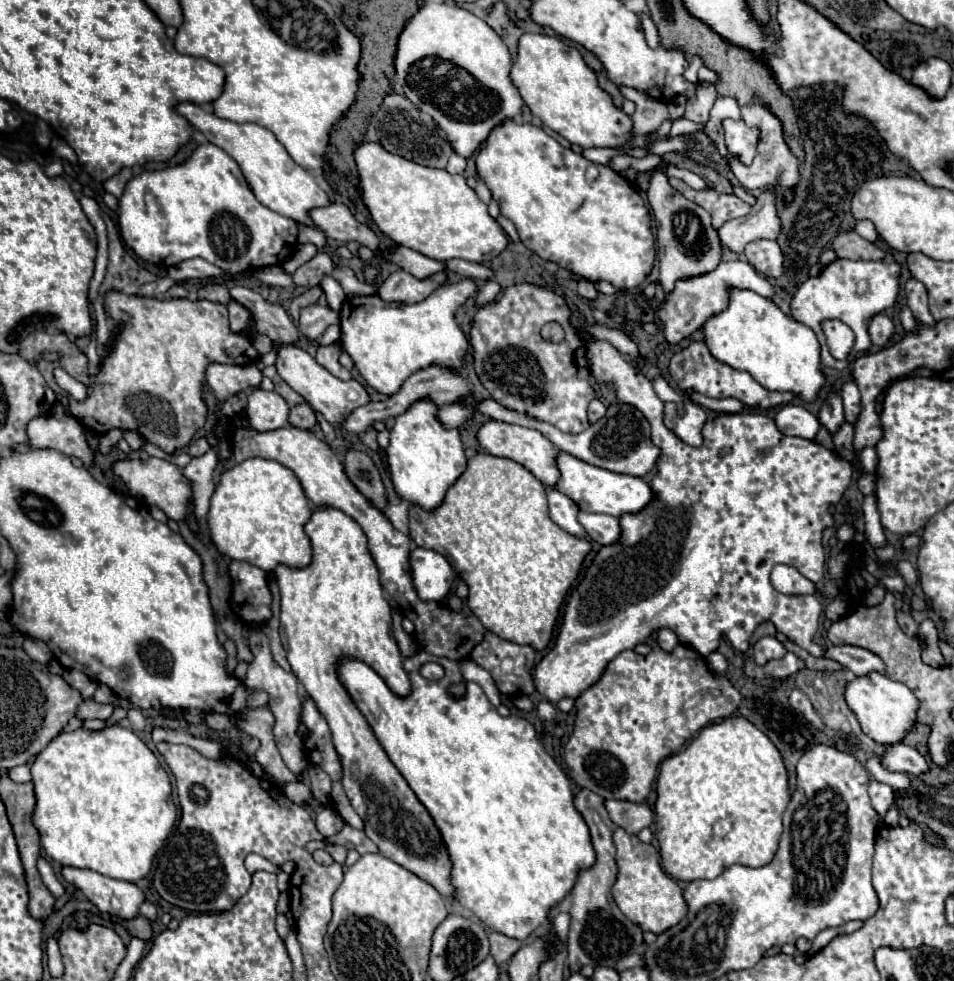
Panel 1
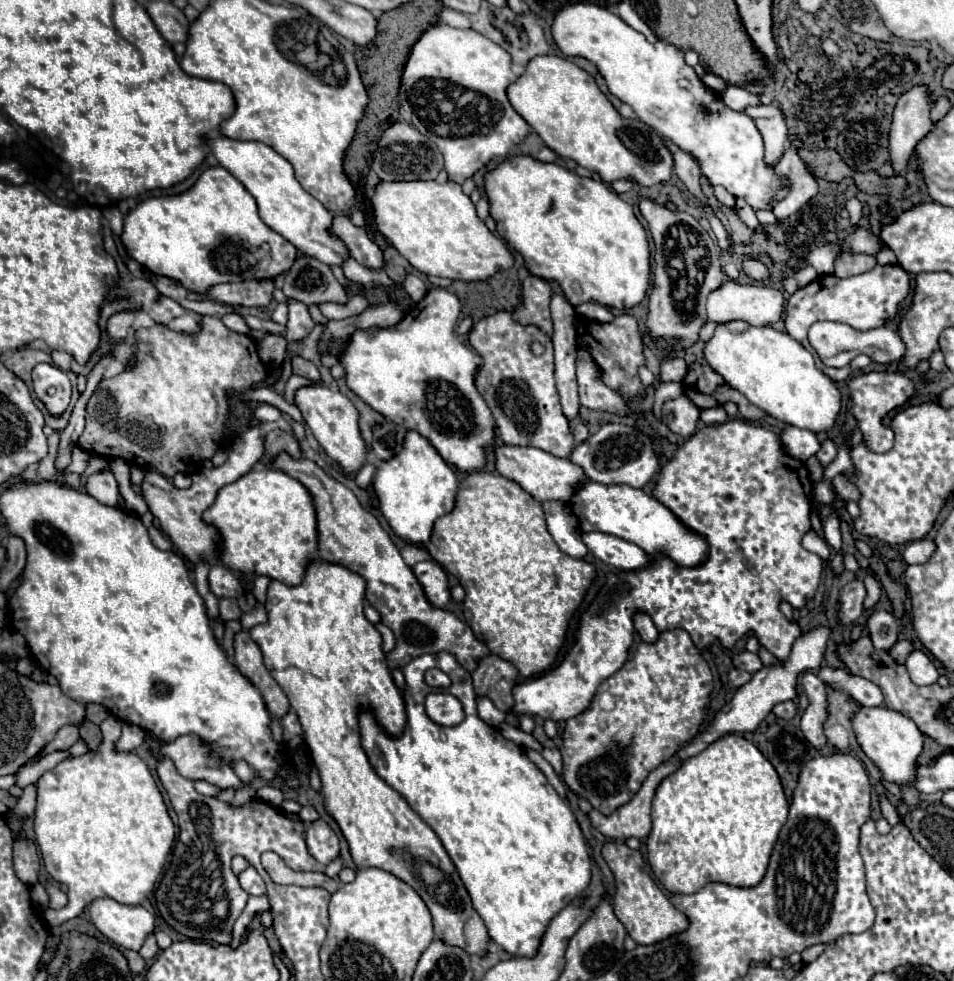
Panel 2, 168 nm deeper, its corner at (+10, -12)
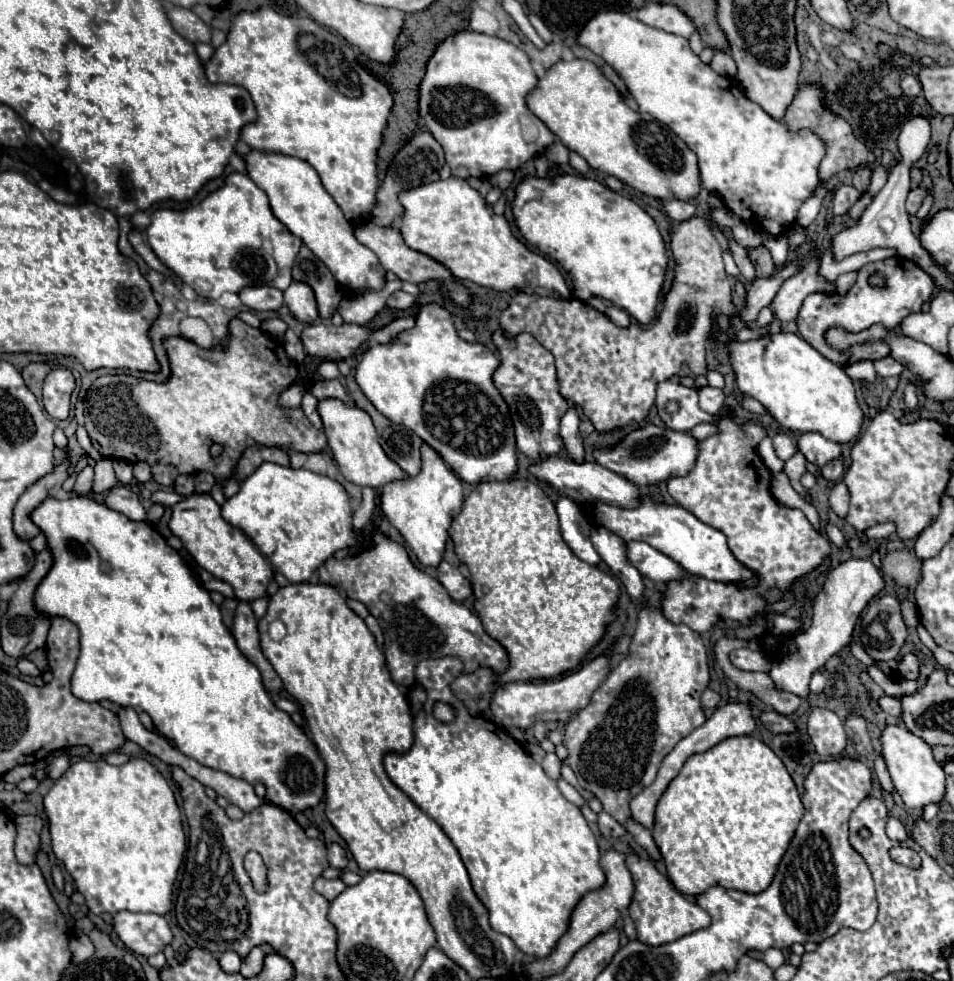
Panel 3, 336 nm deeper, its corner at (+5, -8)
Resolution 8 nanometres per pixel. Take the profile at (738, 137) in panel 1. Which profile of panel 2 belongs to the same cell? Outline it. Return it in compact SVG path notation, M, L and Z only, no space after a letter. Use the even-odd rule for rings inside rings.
M584 2L568 4L554 14L552 36L564 56L582 56L582 58L594 62L598 72L604 76L608 90L616 98L620 98L624 104L632 106L632 110L636 112L636 116L642 122L652 126L658 134L670 138L684 152L692 154L694 160L700 164L700 172L704 176L708 176L710 184L724 186L732 196L744 198L754 210L770 210L770 200L780 200L782 196L786 196L786 190L788 190L786 182L780 188L780 180L774 176L774 168L766 166L762 160L764 144L762 144L762 136L760 136L758 128L754 126L754 120L750 120L750 116L746 116L744 112L740 114L740 112L730 110L722 102L718 92L706 88L698 80L694 68L686 66L684 52L680 48L676 48L664 40L658 40L652 44L640 32L630 28L620 16L608 12L602 6L584 4ZM680 80L686 80L690 86L684 88Z

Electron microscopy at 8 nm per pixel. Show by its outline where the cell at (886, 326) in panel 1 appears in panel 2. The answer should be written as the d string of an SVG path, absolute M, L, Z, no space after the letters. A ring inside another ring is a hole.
M816 322L810 328L808 338L810 338L812 348L818 352L820 360L826 366L830 366L830 368L842 368L842 366L846 366L856 354L866 354L874 362L880 362L880 364L888 364L888 362L898 360L898 358L904 356L904 342L902 342L902 338L898 336L898 332L888 330L886 326L874 328L870 332L854 332L846 324L838 324L838 322Z

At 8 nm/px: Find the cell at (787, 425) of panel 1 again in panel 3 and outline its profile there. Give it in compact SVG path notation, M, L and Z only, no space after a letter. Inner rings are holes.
M817 432L803 434L803 436L799 438L799 450L803 452L803 456L805 456L811 464L815 464L815 466L819 466L819 468L823 468L825 464L829 464L829 462L833 462L833 460L843 460L843 450L841 450L841 446L839 446L837 442L831 442L831 440L827 440L827 438L823 438L823 436L817 434Z

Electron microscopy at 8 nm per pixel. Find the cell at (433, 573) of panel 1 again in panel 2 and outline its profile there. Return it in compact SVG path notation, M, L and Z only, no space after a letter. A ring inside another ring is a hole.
M424 560L424 562L418 562L416 566L412 566L412 570L414 570L414 576L418 578L418 582L424 588L428 602L434 608L442 608L450 600L448 580L446 580L446 572L442 570L442 566L436 564L436 562Z

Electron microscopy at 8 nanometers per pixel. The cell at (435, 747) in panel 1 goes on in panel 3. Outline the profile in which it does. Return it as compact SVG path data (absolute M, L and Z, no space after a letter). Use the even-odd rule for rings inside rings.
M459 658L423 660L417 664L417 682L427 692L423 710L415 716L413 748L403 754L387 754L385 770L389 778L427 814L431 816L455 848L469 872L473 892L489 910L489 924L495 932L509 936L517 948L529 956L547 958L559 938L567 932L571 914L579 900L605 884L605 872L599 866L599 846L585 822L581 810L567 802L543 768L513 740L507 732L481 718L471 716L455 696L451 696L449 682L461 674ZM445 702L453 706L455 718L451 722L433 720L433 706Z

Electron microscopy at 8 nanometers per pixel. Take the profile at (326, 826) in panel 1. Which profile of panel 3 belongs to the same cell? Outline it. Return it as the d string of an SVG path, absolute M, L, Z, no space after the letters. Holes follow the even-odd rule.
M331 844L331 846L327 848L327 858L329 858L329 866L333 866L333 868L343 870L343 868L347 866L345 850L343 850L339 844Z

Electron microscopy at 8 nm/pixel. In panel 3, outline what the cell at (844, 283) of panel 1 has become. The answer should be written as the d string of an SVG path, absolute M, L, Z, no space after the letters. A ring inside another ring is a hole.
M893 256L881 262L871 262L859 268L859 276L855 286L849 290L847 296L839 296L839 294L831 294L831 296L823 296L823 294L815 294L815 296L807 296L807 300L803 302L803 308L799 312L797 318L797 326L801 336L815 348L819 350L825 358L829 358L835 364L855 364L861 360L879 360L889 356L891 348L885 340L875 340L875 342L867 342L867 344L853 344L847 350L839 350L833 348L825 342L823 334L829 328L843 328L849 332L859 332L859 330L867 330L873 324L881 324L885 330L895 330L905 316L919 312L923 308L925 302L929 302L933 298L933 290L935 286L931 284L931 278L917 266L911 264L911 260L903 260L901 256ZM873 272L881 272L887 278L887 286L885 288L873 288L869 286L867 278Z

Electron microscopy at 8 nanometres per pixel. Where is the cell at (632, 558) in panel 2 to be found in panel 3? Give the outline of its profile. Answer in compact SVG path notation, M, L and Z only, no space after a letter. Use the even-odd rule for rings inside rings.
M629 542L629 560L631 564L647 578L655 582L673 582L673 580L683 580L691 576L687 570L683 570L675 560L669 556L661 554L647 542Z

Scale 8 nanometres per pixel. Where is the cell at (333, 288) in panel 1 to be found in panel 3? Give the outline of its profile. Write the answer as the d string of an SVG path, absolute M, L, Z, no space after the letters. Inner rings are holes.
M395 278L387 282L387 286L381 292L373 294L359 294L359 296L347 296L341 300L339 314L347 324L357 324L357 326L367 326L379 310L385 308L385 300L401 288L401 280Z

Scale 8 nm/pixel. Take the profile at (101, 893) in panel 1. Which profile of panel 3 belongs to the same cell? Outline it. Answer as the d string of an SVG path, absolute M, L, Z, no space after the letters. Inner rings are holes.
M119 912L115 914L115 932L123 944L141 956L153 956L163 952L167 944L173 942L173 932L163 916Z

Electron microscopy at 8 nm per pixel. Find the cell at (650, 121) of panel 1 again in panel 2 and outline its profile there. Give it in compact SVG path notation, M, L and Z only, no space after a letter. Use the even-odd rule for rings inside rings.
M662 136L662 140L664 140L666 148L672 152L676 176L684 182L684 186L686 186L694 196L702 198L702 204L708 204L706 198L704 198L704 194L702 194L702 190L700 190L700 184L698 184L698 178L700 178L700 166L698 166L698 162L696 162L690 154L682 152L682 150L680 150L672 140L668 140L666 136Z

